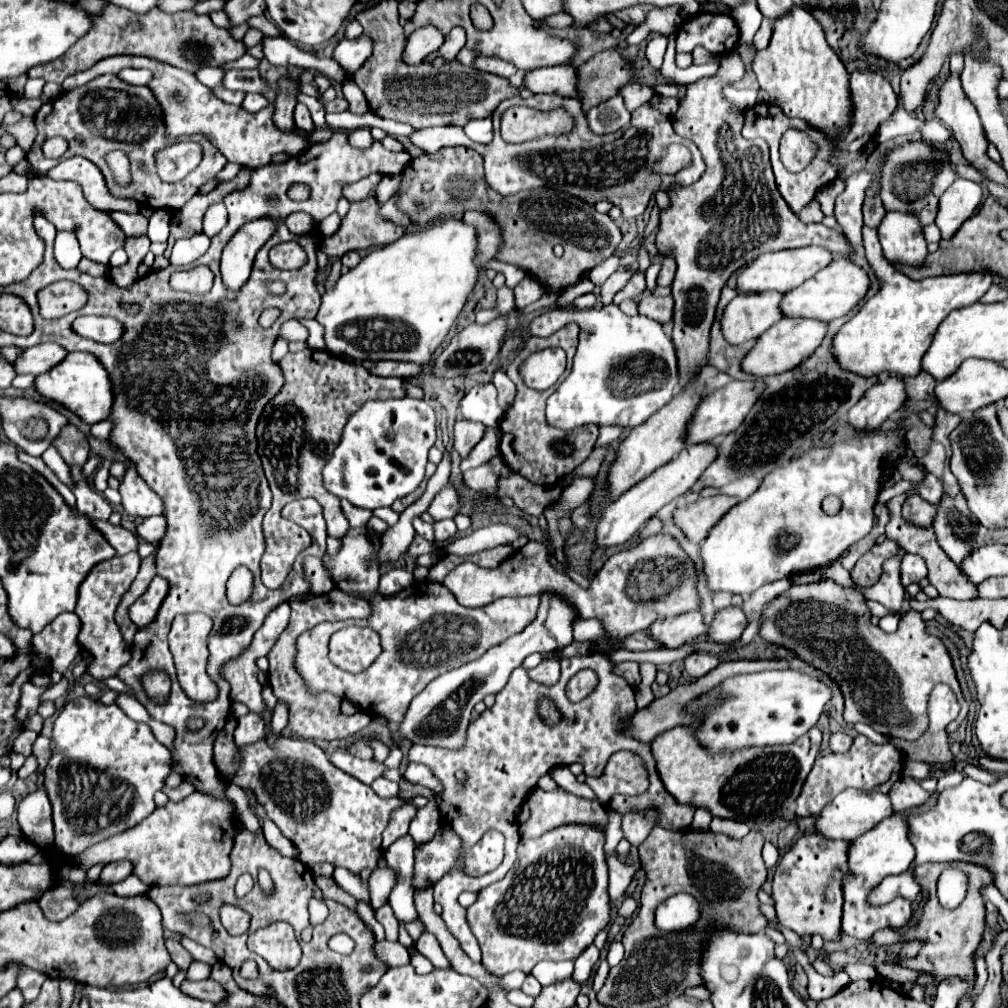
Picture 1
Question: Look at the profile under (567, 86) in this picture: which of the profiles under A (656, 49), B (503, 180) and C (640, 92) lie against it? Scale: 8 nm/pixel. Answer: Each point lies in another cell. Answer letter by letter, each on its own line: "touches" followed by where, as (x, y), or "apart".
A: apart
B: touches (556, 94)
C: apart

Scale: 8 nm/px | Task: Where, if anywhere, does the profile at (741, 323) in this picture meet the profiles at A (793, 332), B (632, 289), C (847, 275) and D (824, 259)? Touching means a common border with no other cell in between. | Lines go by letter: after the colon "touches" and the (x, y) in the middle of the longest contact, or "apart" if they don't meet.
A: touches (766, 329)
B: apart
C: touches (779, 308)
D: touches (760, 291)

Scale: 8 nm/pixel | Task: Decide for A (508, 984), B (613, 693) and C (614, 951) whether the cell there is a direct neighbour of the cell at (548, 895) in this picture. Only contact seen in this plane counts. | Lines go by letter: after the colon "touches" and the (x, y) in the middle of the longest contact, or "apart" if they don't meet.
A: touches (512, 971)
B: touches (507, 872)
C: apart

